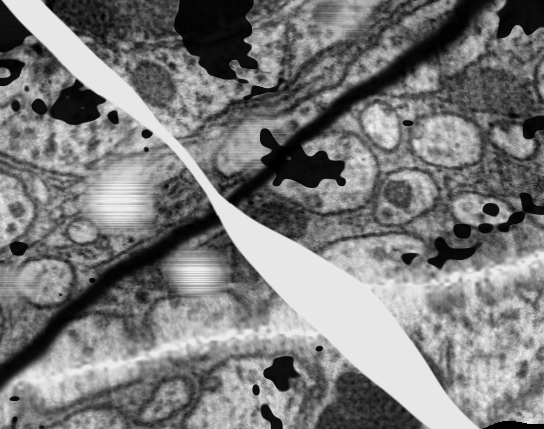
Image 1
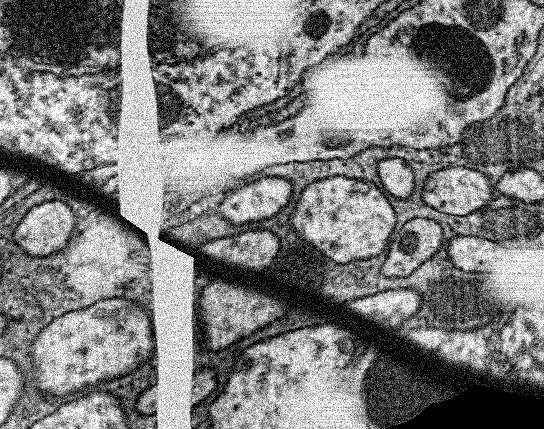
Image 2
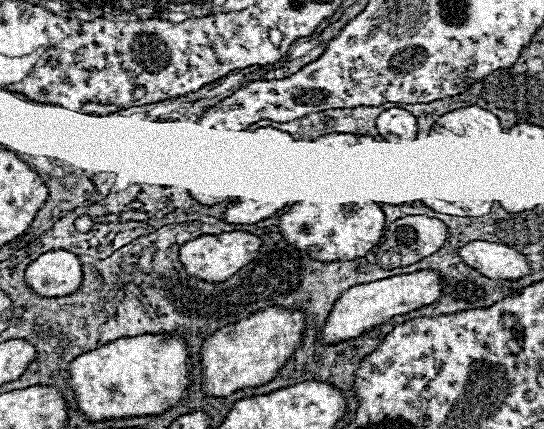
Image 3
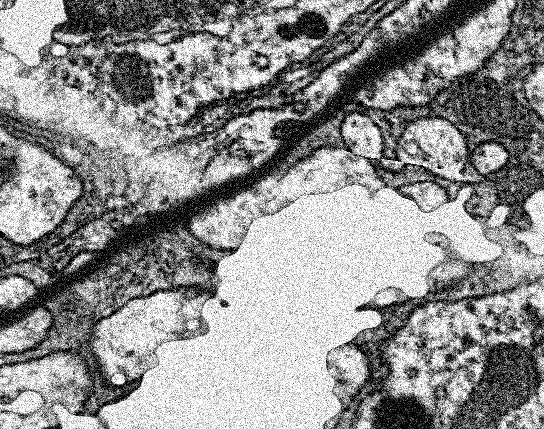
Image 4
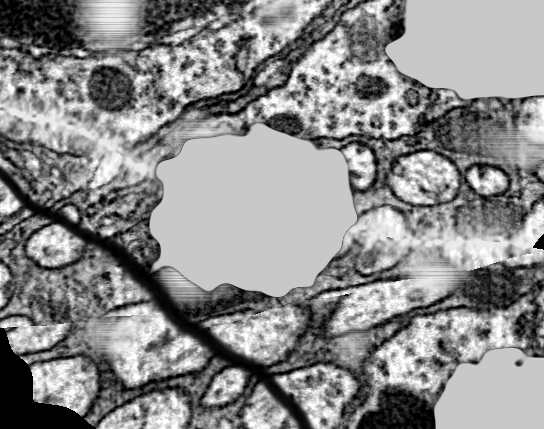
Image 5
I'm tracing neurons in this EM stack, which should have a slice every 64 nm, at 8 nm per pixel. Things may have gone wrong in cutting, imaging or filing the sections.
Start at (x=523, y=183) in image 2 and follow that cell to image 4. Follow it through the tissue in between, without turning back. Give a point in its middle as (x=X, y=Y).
(x=490, y=157)

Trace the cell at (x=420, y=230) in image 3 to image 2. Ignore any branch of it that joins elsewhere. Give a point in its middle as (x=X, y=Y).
(x=421, y=238)

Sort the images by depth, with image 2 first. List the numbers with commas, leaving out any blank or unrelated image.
2, 1, 5, 3, 4

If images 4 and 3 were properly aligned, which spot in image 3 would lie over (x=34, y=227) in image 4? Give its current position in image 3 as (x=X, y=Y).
(x=0, y=232)

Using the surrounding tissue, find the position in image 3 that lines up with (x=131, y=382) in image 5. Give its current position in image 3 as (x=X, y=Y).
(x=87, y=418)

